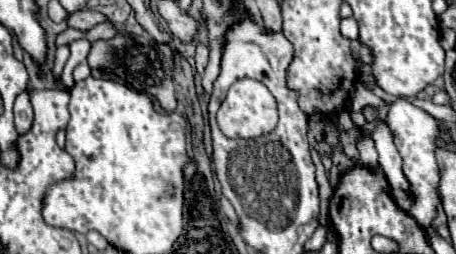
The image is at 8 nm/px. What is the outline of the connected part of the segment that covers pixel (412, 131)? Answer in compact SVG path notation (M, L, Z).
M403 98L396 100L389 106L387 125L391 129L395 147L403 157L405 177L411 183L413 209L409 209L409 215L421 227L429 227L433 223L433 219L437 217L437 205L435 205L435 147L437 147L437 139L439 139L439 127L435 127L435 119L429 113L425 113L423 109Z

